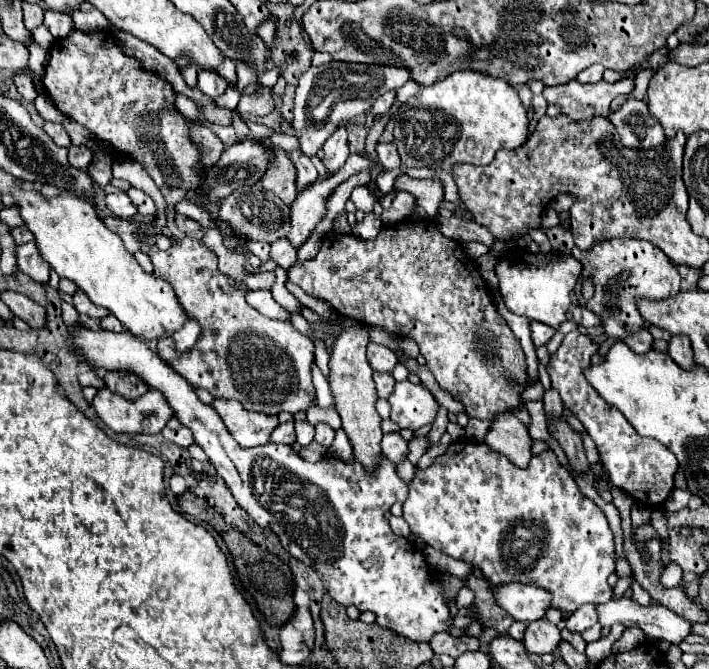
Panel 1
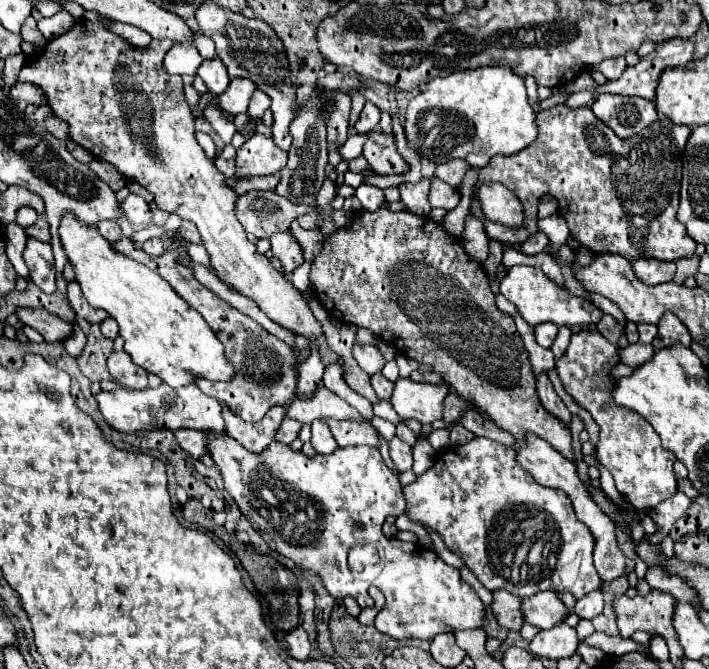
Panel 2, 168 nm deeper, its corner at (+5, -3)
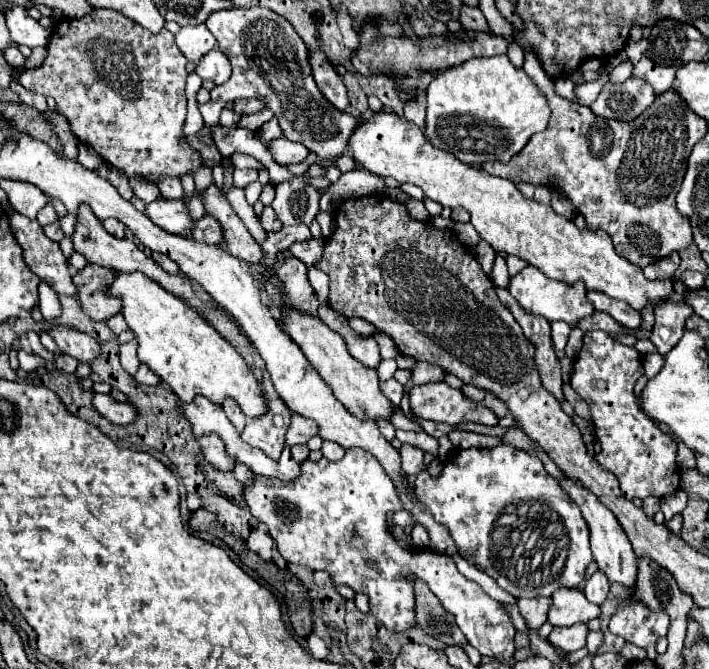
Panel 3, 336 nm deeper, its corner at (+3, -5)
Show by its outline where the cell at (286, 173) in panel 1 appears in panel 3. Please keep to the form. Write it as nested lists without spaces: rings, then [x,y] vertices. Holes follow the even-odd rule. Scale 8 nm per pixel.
[[[323,237],[317,239],[311,238],[307,242],[295,242],[295,244],[291,244],[289,252],[295,258],[299,258],[307,268],[311,268],[311,266],[315,266],[319,262],[319,258],[323,254],[324,245],[325,239]]]

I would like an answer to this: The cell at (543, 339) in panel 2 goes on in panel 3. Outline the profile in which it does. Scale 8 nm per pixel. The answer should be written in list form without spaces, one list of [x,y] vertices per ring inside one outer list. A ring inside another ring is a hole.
[[[551,322],[551,330],[553,330],[551,336],[553,336],[553,346],[555,346],[555,350],[563,350],[565,344],[567,344],[571,326],[569,326],[569,324],[563,324],[563,322]]]

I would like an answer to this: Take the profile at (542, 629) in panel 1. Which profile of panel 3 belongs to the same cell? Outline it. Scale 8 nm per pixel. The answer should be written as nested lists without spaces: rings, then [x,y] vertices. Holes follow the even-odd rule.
[[[573,624],[567,628],[553,628],[553,632],[549,634],[549,642],[567,650],[567,652],[575,652],[579,648],[583,648],[587,642],[587,624]]]

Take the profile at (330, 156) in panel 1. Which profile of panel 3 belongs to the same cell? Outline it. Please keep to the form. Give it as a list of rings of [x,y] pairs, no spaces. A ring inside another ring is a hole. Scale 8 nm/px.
[[[311,52],[311,68],[313,68],[313,78],[323,92],[327,100],[339,110],[345,110],[349,106],[347,98],[347,88],[343,84],[343,78],[337,74],[335,66],[331,60],[327,60],[325,52]]]

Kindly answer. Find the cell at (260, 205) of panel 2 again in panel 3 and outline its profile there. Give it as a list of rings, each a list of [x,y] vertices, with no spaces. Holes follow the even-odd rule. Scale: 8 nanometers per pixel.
[[[265,206],[265,210],[263,210],[263,214],[261,214],[261,226],[267,230],[267,232],[275,232],[275,230],[279,230],[281,228],[281,222],[277,220],[277,216],[275,216],[275,210],[271,208],[271,206]]]

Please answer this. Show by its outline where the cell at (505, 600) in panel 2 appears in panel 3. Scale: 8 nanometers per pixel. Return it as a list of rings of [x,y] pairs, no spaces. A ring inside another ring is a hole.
[[[519,598],[517,600],[517,608],[521,610],[531,630],[537,630],[547,620],[549,606],[551,606],[551,598],[531,598],[531,600]]]

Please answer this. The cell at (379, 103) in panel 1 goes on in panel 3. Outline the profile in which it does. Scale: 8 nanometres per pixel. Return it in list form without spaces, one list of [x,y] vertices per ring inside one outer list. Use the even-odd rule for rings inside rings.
[[[261,6],[231,8],[213,12],[205,24],[217,38],[219,48],[229,56],[233,64],[233,74],[223,86],[211,90],[211,100],[207,104],[199,106],[205,120],[203,130],[199,130],[197,134],[199,142],[209,146],[215,144],[209,128],[219,124],[219,112],[229,100],[259,98],[271,102],[269,108],[275,112],[283,134],[289,140],[309,148],[321,160],[335,160],[347,152],[349,136],[357,128],[359,118],[335,110],[333,104],[319,92],[311,76],[307,46],[303,44],[295,28],[291,28],[291,24],[283,20],[283,16]]]

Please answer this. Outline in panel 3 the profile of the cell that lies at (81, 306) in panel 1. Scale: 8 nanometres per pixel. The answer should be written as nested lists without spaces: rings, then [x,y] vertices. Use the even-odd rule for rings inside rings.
[[[87,264],[73,276],[73,282],[79,288],[79,302],[83,306],[83,312],[87,312],[93,320],[105,322],[121,312],[123,304],[119,304],[115,296],[107,296],[107,284],[111,284],[111,276],[115,276],[115,272],[117,270],[113,268]]]

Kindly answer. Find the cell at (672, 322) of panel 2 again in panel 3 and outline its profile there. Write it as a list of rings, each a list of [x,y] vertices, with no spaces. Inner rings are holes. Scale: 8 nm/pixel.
[[[663,302],[655,306],[655,326],[651,342],[665,356],[683,336],[685,320],[691,316],[691,306],[685,302]]]

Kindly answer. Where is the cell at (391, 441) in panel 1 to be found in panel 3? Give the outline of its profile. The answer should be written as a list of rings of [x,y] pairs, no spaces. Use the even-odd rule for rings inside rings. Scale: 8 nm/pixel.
[[[403,444],[401,446],[401,462],[403,462],[403,472],[409,476],[417,476],[419,472],[425,470],[425,462],[423,462],[423,452],[415,446]]]

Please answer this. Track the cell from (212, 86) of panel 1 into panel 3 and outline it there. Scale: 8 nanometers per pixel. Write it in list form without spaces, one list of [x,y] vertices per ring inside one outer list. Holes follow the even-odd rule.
[[[215,46],[211,52],[207,52],[207,54],[199,60],[195,72],[197,72],[203,80],[213,80],[215,84],[225,84],[225,82],[229,80],[229,76],[231,76],[231,62],[229,62],[227,56]]]

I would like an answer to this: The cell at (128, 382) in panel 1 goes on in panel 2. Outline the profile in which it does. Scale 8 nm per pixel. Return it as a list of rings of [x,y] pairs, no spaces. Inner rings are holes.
[[[113,352],[107,360],[107,368],[117,384],[129,390],[143,390],[147,388],[147,372],[137,366],[127,352]]]

